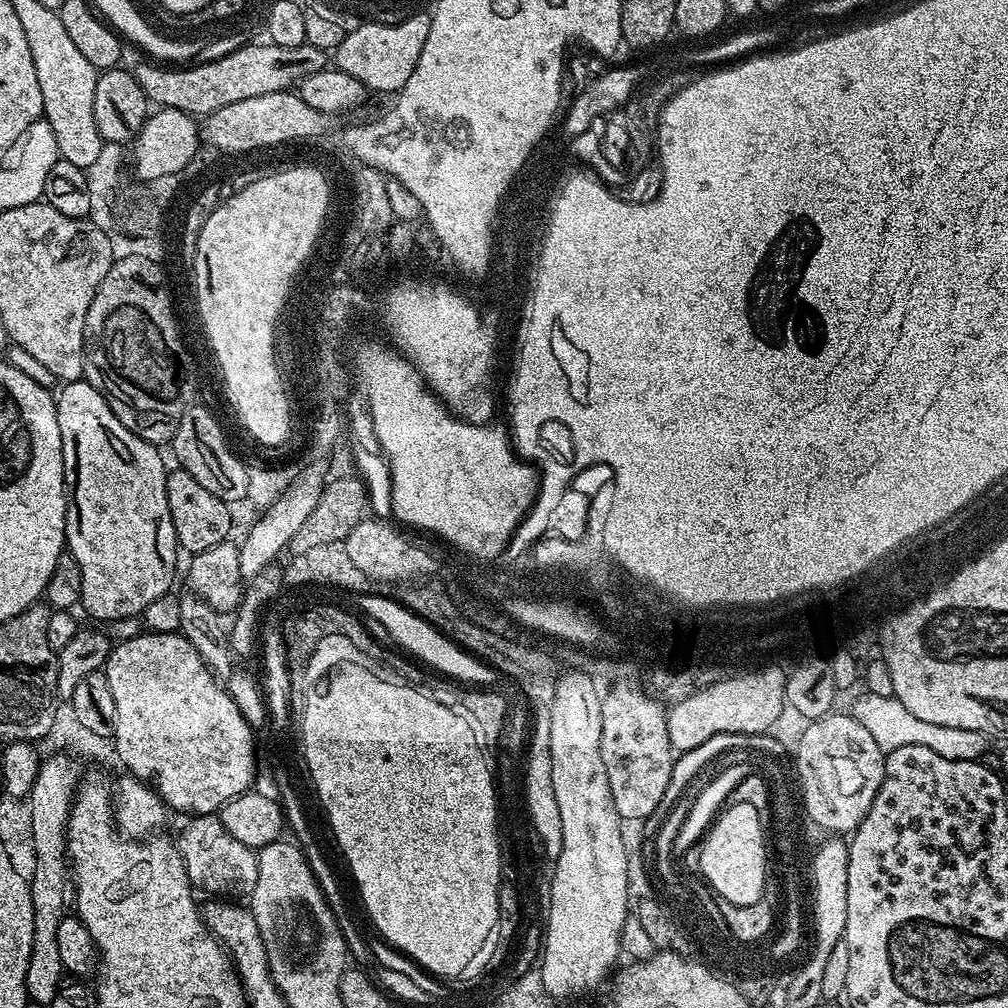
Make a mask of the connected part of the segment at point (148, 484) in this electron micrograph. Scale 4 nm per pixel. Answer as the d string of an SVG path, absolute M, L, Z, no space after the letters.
M81 378L65 383L61 388L64 389L61 390L60 396L58 392L58 395L55 397L56 413L58 414L58 430L62 434L64 471L67 483L70 485L68 525L64 527L64 535L66 537L67 551L71 552L82 570L80 604L96 620L124 620L127 616L136 616L141 611L140 616L145 610L151 609L156 600L170 592L170 589L173 587L171 586L172 579L176 576L176 552L178 553L178 545L176 543L174 522L170 518L170 506L166 502L166 478L168 477L169 469L167 467L164 468L164 460L160 457L161 449L155 444L138 438L130 430L126 430L126 426L122 426L122 422L118 422L114 410L110 410L110 406L104 401L104 396L94 385Z

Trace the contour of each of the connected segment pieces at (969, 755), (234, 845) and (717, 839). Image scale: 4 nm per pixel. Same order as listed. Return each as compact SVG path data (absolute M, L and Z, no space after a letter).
M869 691L863 695L853 702L850 715L866 726L866 731L886 754L898 746L930 746L930 750L934 750L934 754L942 754L942 758L980 760L990 744L989 737L978 730L958 730L958 726L934 726L934 722L922 722L922 718L910 714L910 710L906 710L895 696L879 697Z
M219 815L192 816L189 821L180 832L178 847L193 889L200 891L201 888L202 891L209 892L207 895L212 898L251 897L258 882L256 852L242 846L242 842L238 842L238 838L226 830Z
M752 804L727 805L703 837L699 875L723 903L740 900L740 904L748 904L748 900L756 900L756 896L760 896L764 847L760 845L760 824L756 824L758 817L758 810Z

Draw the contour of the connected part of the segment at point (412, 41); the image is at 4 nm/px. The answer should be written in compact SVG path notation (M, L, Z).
M416 16L416 20L408 20L400 24L400 28L360 26L334 50L335 67L358 78L358 82L365 84L373 93L395 94L402 86L406 86L410 74L414 74L418 58L422 58L422 46L426 46L426 34L430 34L430 26L424 16Z

